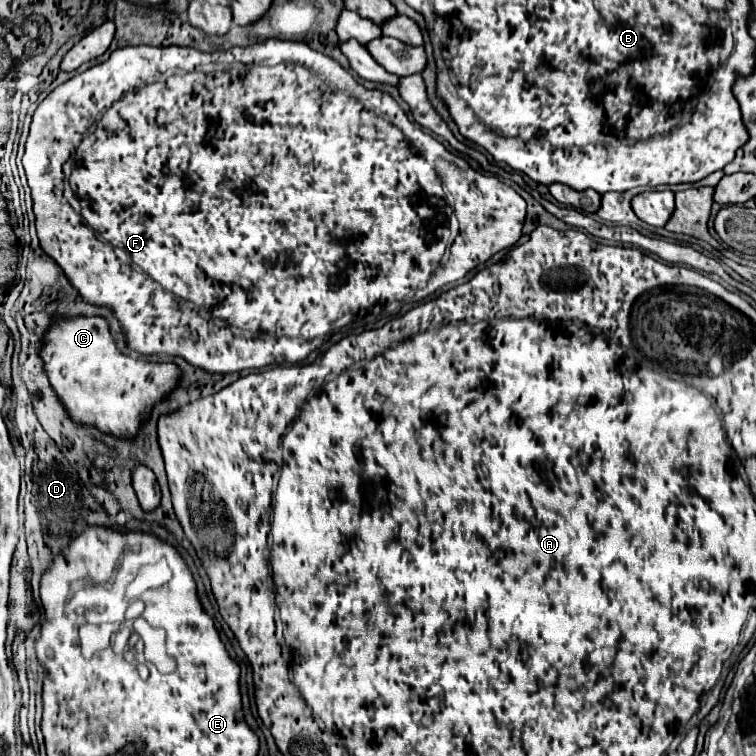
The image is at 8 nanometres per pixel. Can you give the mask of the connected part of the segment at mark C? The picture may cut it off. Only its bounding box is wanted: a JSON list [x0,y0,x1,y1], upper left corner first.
[41,318,179,436]

